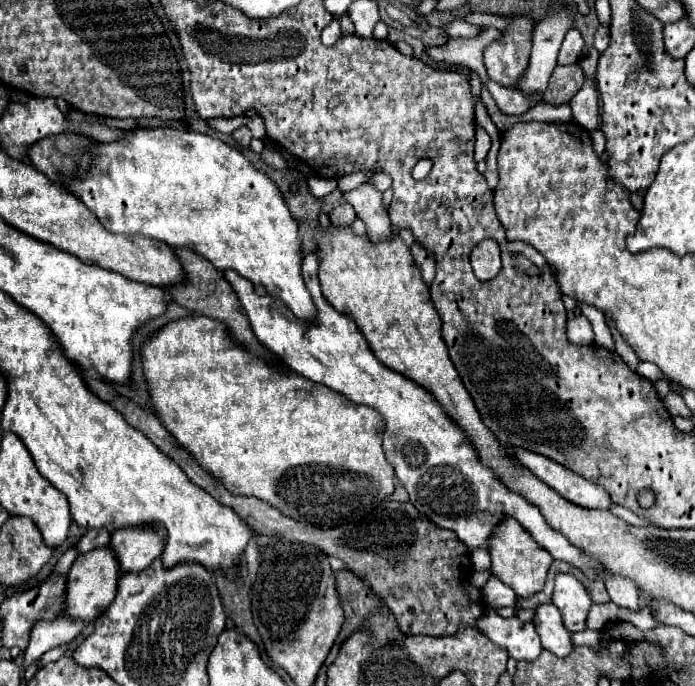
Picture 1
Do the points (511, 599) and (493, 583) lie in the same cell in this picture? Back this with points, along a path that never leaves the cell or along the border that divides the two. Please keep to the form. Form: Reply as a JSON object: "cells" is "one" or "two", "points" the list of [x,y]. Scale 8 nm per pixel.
{"cells":"one","points":[[510,596]]}

